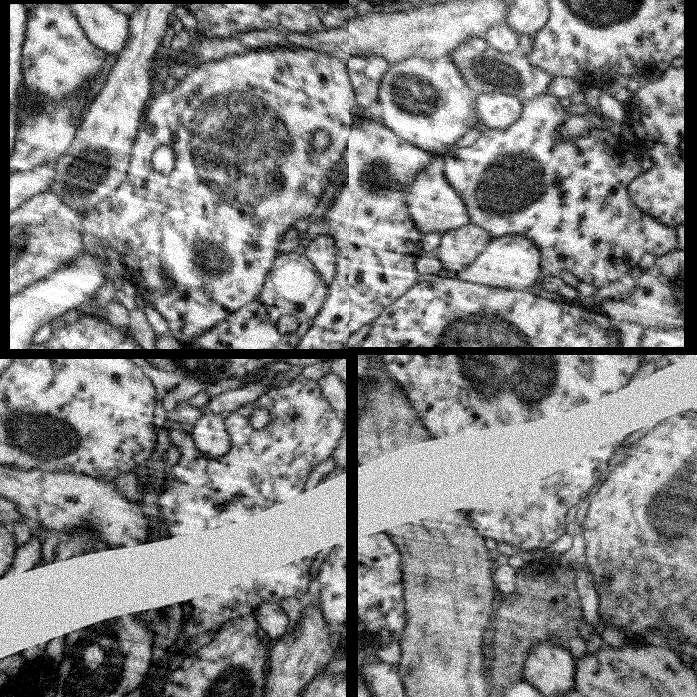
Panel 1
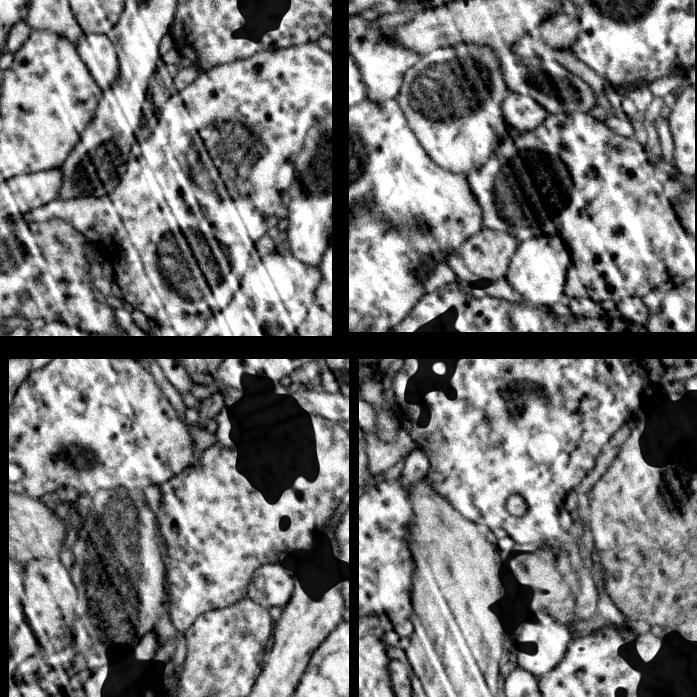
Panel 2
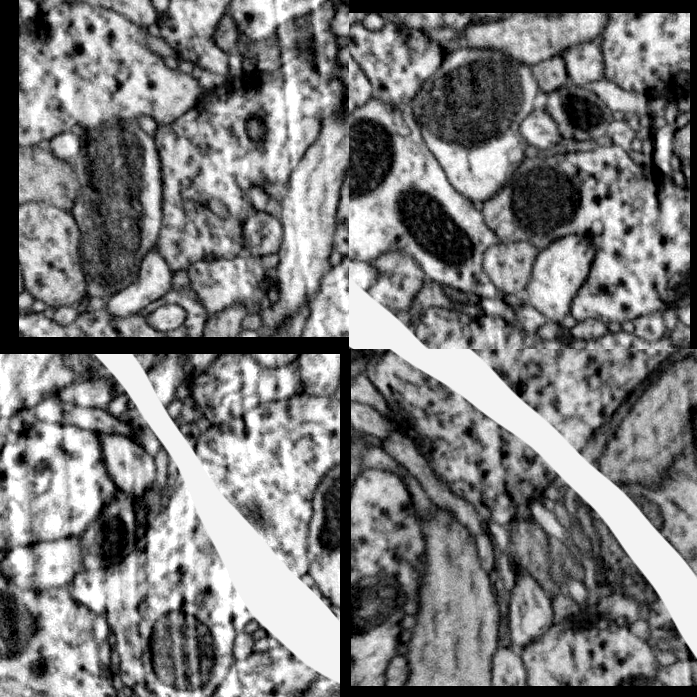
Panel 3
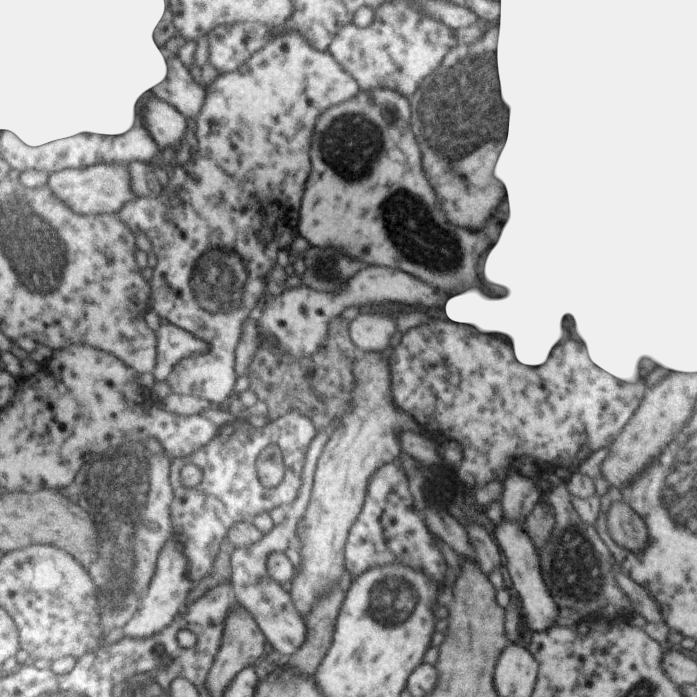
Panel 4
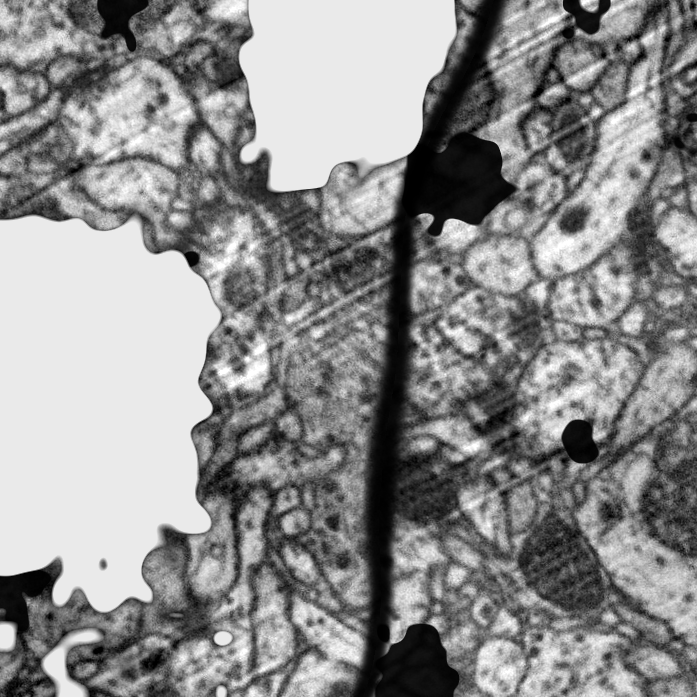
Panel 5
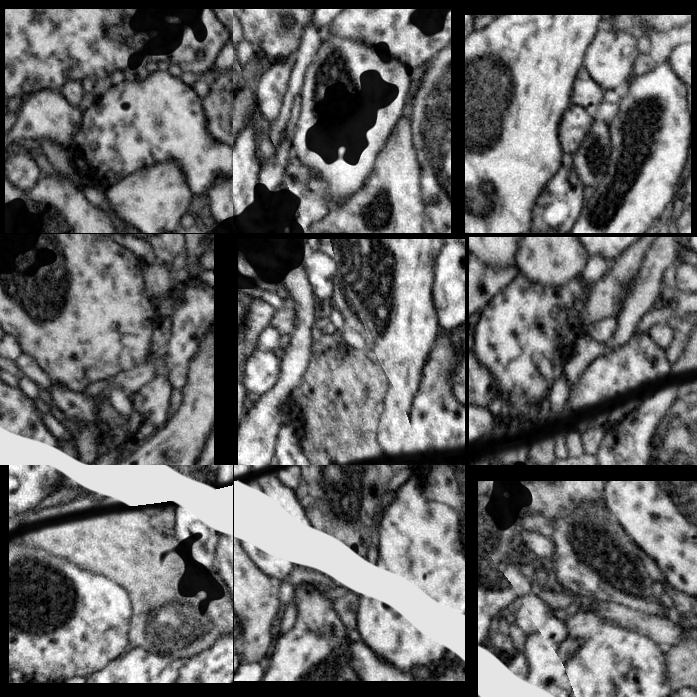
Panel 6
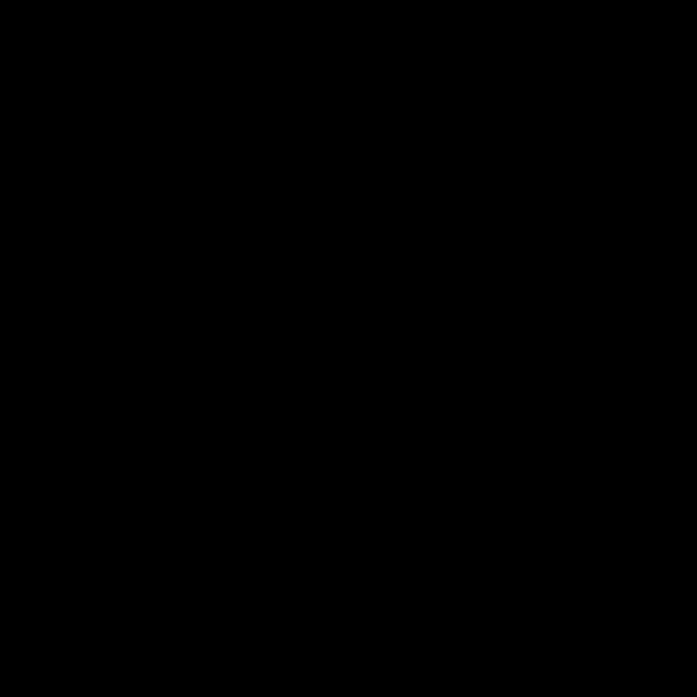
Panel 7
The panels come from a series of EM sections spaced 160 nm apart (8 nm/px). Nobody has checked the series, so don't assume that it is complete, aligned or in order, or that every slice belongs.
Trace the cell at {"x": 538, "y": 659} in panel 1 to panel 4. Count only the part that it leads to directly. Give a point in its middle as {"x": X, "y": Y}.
{"x": 523, "y": 561}

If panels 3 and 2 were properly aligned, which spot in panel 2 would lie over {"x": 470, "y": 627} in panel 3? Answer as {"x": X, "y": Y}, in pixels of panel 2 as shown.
{"x": 485, "y": 641}

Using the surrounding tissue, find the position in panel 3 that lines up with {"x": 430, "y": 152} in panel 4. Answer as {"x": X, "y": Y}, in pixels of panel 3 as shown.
{"x": 439, "y": 149}

